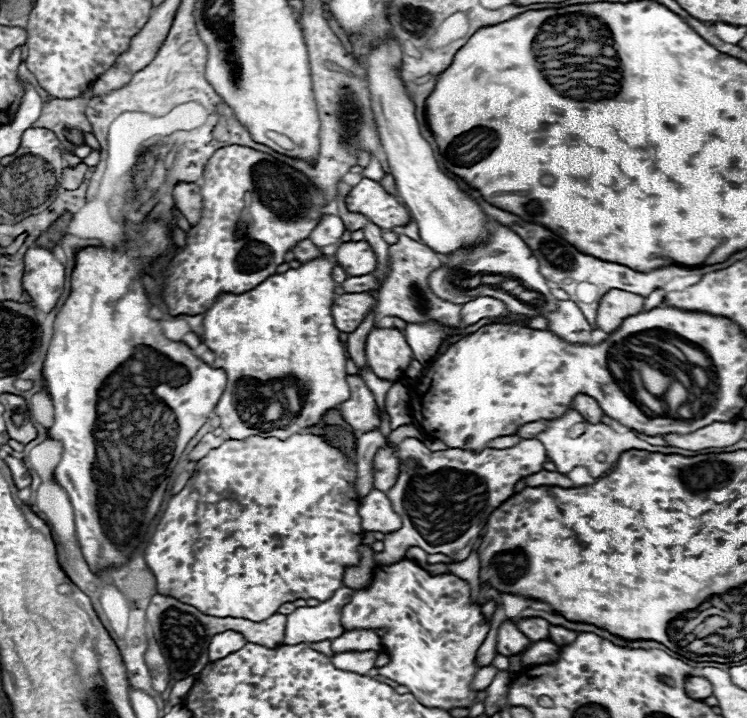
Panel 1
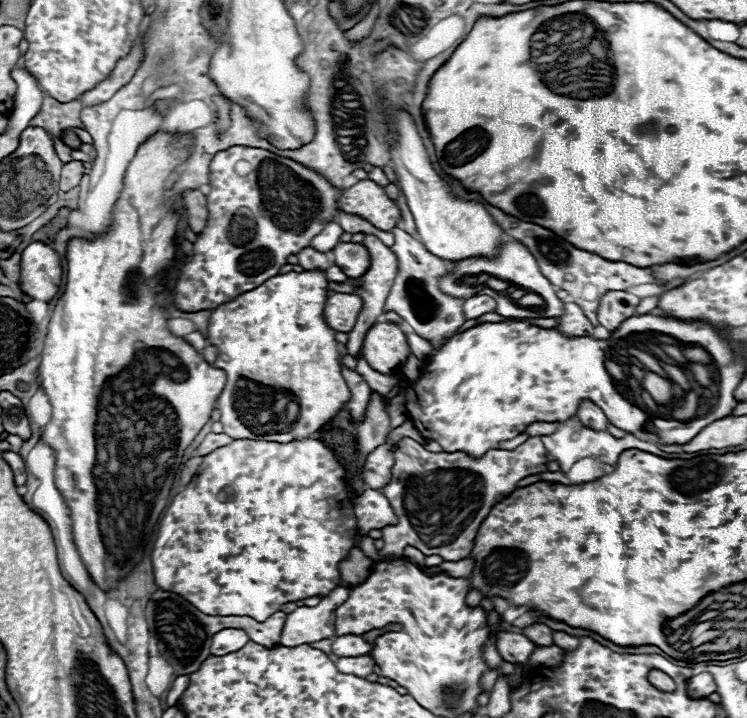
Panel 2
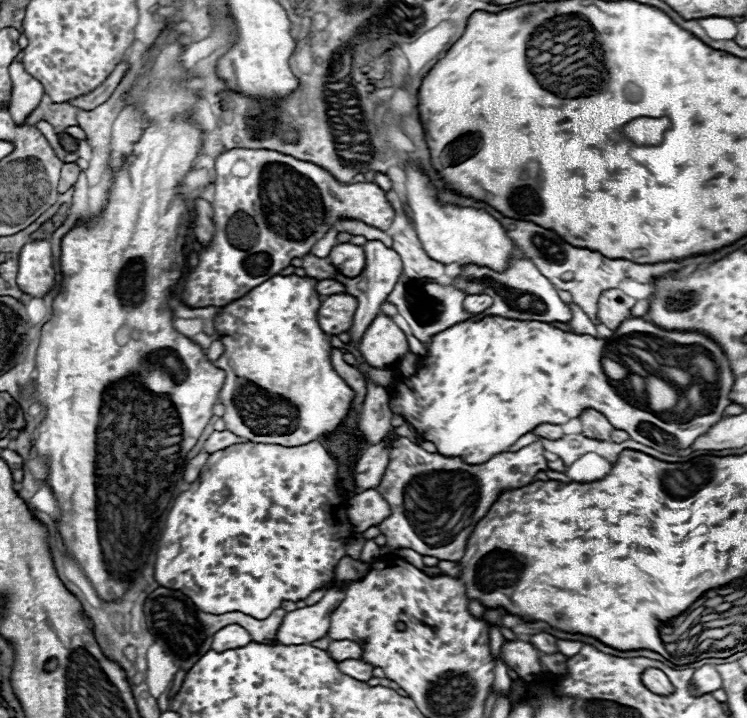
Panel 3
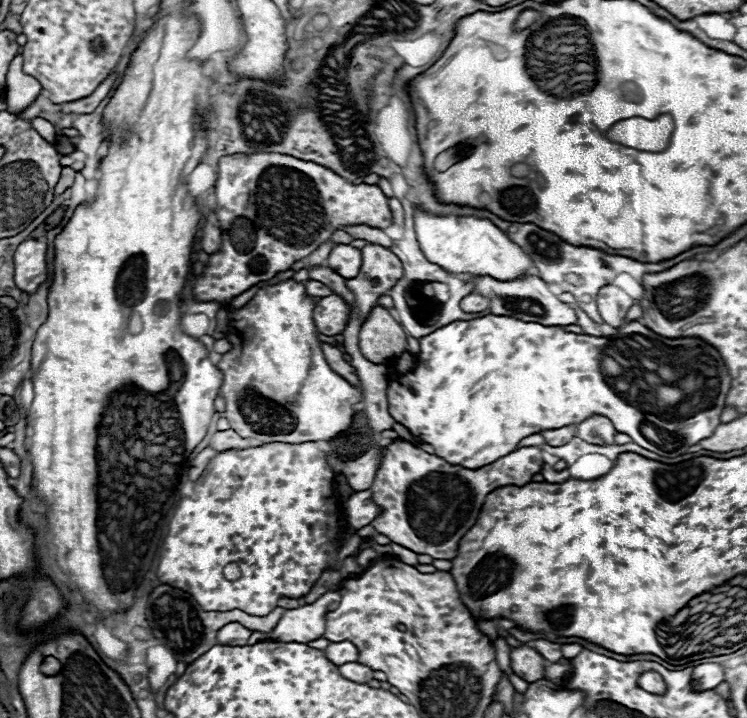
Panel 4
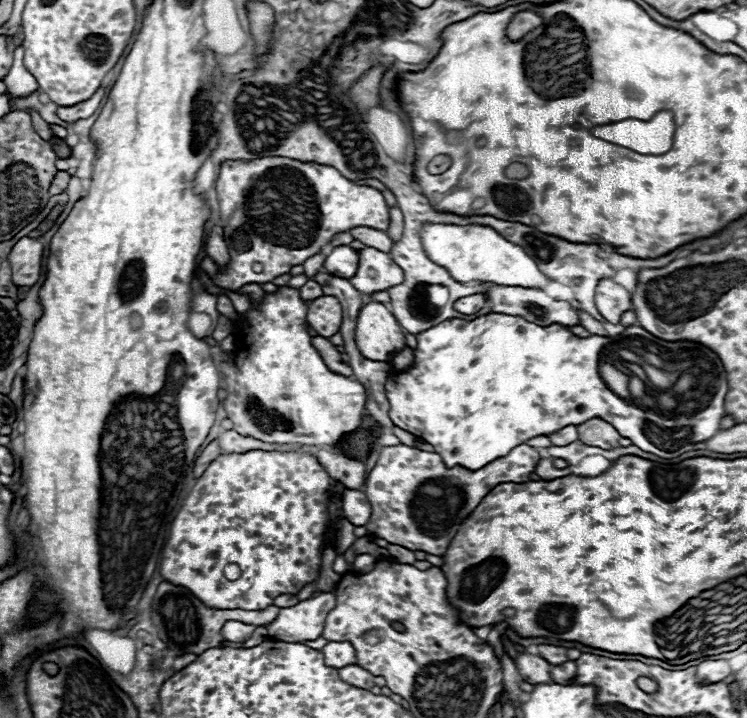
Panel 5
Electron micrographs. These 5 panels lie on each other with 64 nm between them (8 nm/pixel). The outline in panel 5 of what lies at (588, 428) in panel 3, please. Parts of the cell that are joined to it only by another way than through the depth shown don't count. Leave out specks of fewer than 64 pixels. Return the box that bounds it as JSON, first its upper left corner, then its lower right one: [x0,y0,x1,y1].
[578,418,620,450]

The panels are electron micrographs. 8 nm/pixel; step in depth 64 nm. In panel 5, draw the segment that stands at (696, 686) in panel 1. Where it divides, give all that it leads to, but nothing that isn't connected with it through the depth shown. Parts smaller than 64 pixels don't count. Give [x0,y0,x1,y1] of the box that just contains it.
[696,660,730,684]

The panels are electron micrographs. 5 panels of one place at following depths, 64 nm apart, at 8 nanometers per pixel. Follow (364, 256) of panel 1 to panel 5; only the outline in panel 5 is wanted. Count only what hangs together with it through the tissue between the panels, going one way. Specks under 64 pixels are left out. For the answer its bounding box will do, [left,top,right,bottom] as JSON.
[324,246,360,280]

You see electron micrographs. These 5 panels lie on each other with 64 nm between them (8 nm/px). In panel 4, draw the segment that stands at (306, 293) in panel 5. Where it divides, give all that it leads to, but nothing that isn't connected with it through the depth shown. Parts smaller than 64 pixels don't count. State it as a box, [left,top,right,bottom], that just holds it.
[306,280,332,298]

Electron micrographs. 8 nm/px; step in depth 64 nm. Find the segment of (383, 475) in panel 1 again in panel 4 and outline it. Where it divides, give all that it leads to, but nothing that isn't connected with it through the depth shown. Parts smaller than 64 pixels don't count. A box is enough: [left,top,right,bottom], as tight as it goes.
[328,446,382,490]

